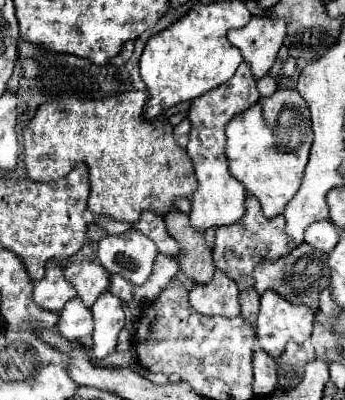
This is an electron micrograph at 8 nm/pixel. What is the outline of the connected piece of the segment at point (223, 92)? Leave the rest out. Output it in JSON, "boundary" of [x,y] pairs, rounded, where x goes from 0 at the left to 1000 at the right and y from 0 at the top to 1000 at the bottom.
{"boundary":[[[710,155],[687,170],[681,190],[641,210],[635,220],[612,225],[606,235],[588,235],[583,245],[559,250],[548,275],[548,305],[554,305],[554,350],[542,365],[542,385],[565,415],[571,440],[571,480],[554,495],[554,530],[548,530],[548,560],[565,565],[565,575],[594,580],[600,570],[635,570],[687,555],[710,535],[710,475],[704,460],[687,455],[675,440],[664,440],[658,425],[658,395],[652,395],[652,310],[681,290],[728,270],[751,245],[745,205],[728,190],[728,175]]]}

